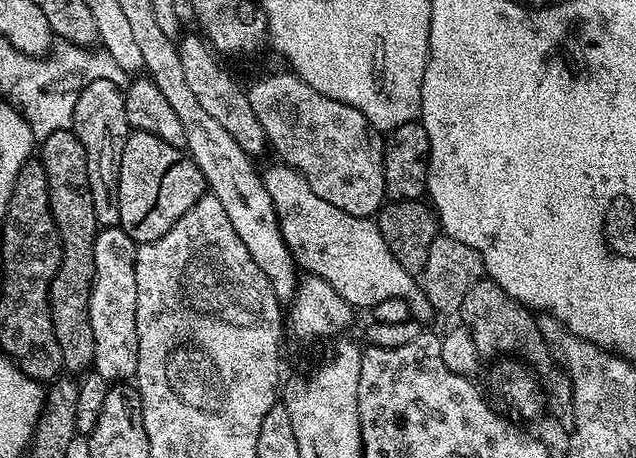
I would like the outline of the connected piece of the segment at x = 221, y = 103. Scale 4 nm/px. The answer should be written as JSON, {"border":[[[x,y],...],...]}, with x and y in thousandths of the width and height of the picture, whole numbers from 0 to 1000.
{"border":[[[310,70],[291,72],[278,83],[277,96],[296,190],[308,205],[308,216],[318,227],[321,242],[327,242],[327,251],[333,251],[333,260],[340,260],[340,269],[346,269],[346,277],[352,277],[352,286],[358,286],[358,295],[365,295],[365,303],[377,312],[385,334],[406,347],[412,332],[420,332],[421,310],[409,260],[403,260],[403,242],[396,242],[388,197],[379,194],[373,172],[343,135],[347,131],[330,105],[322,81]]]}

